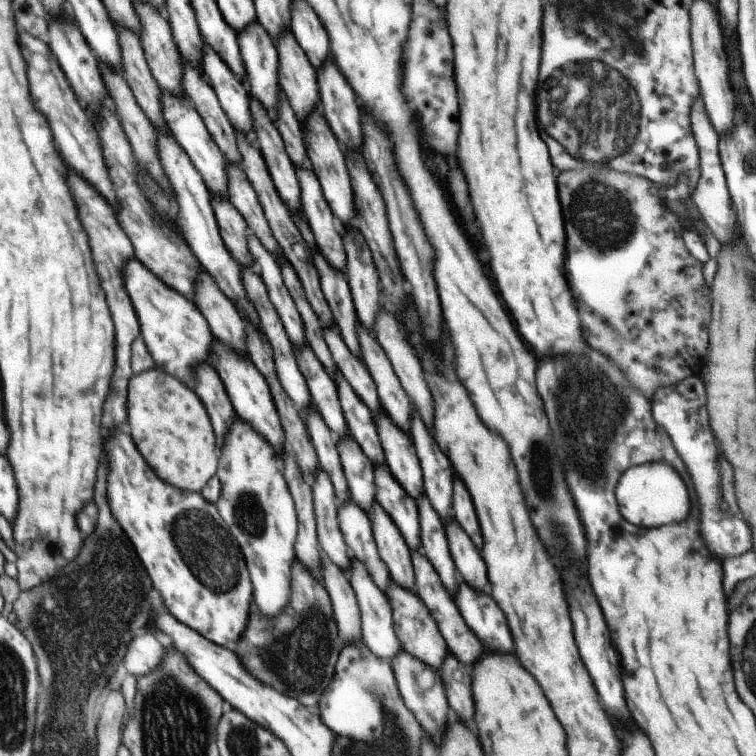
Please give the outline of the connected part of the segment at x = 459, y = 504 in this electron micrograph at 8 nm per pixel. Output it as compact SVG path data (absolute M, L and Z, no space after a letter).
M455 480L455 508L453 508L453 518L460 524L460 527L465 530L465 534L471 538L473 546L477 550L481 550L481 534L479 534L479 524L477 524L477 518L475 518L475 510L473 510L473 504L469 500L469 494L465 490L465 486L461 482Z

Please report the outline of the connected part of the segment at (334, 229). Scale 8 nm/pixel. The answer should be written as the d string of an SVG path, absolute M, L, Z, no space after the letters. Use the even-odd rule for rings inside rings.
M295 167L300 188L300 210L314 236L316 247L326 262L335 270L342 270L345 253L340 230L327 201L323 198L320 184L311 168Z

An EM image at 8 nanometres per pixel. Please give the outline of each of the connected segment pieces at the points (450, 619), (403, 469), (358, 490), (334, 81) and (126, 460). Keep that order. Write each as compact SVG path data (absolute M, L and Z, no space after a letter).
M420 548L410 550L410 561L414 572L414 588L413 591L425 603L429 614L436 622L437 628L446 644L447 652L451 653L459 662L463 664L473 664L479 654L481 654L481 642L469 627L466 625L465 619L458 610L457 604L454 602L453 595L443 586L441 579L438 577L437 571L433 564L424 555Z
M383 410L374 416L376 433L384 454L384 464L413 499L422 493L422 472L412 439Z
M349 434L335 439L346 477L348 496L368 516L368 510L375 501L376 495L374 466Z
M324 60L319 68L319 90L323 90L321 112L327 126L347 148L357 150L361 142L359 106L347 80L343 80L331 60Z
M115 430L107 438L107 456L111 462L107 490L119 526L135 542L134 550L139 552L146 573L151 574L152 588L161 596L164 609L209 642L219 646L235 642L245 628L247 606L251 602L251 582L242 550L233 536L225 536L230 528L223 524L213 503L199 493L161 482L131 440L121 430Z

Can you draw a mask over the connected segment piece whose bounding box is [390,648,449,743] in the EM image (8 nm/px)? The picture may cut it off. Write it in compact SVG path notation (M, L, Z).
M402 648L390 665L393 667L394 678L397 680L398 692L402 695L402 701L414 713L422 730L427 732L425 736L433 736L433 742L437 742L437 732L445 728L449 715L446 711L448 704L439 672L415 656L411 656Z

